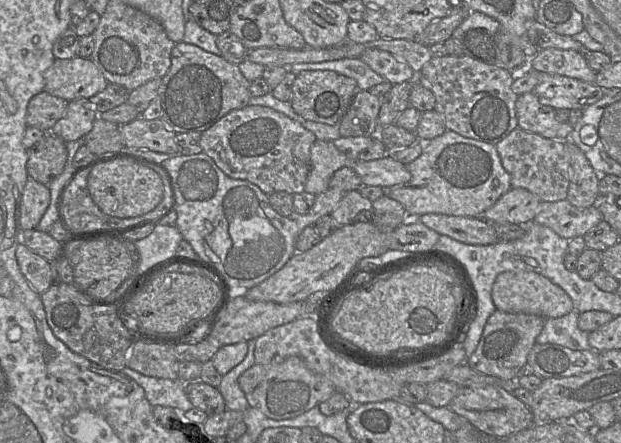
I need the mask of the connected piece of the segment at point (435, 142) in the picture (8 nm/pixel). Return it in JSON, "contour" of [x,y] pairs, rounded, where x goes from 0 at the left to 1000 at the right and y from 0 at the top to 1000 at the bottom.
{"contour":[[[721,291],[681,323],[675,354],[651,370],[662,404],[652,415],[617,424],[618,438],[649,463],[657,490],[688,481],[776,490],[779,476],[824,424],[821,395],[810,379],[797,327]]]}

